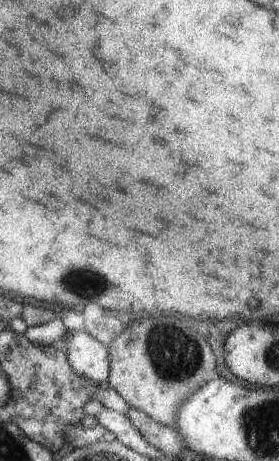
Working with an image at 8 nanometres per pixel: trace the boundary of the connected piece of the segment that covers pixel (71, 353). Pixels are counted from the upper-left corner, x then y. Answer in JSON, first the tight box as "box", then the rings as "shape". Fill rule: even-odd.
{"box":[64,331,108,384],"shape":[[[72,331],[64,338],[67,362],[74,373],[97,384],[108,377],[108,350],[104,344],[84,331]]]}

